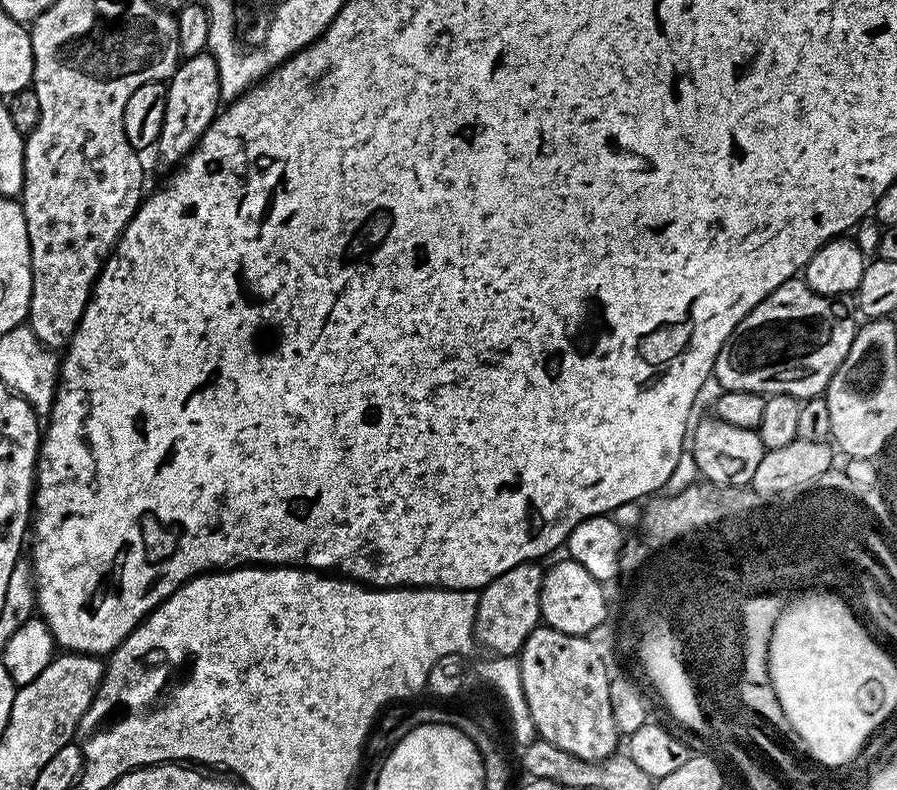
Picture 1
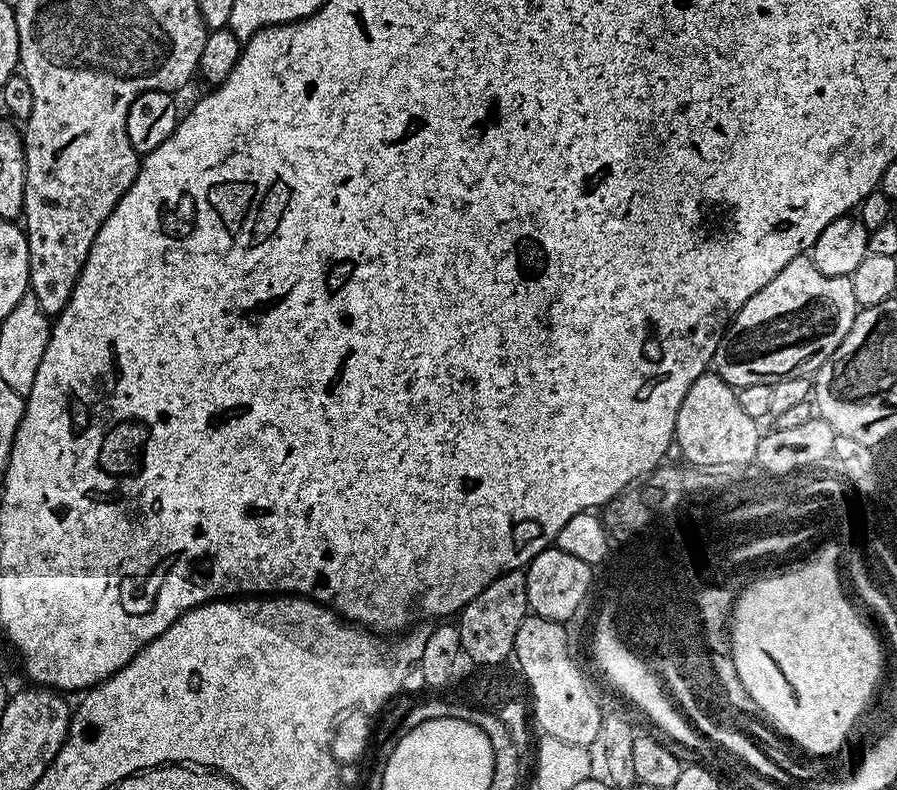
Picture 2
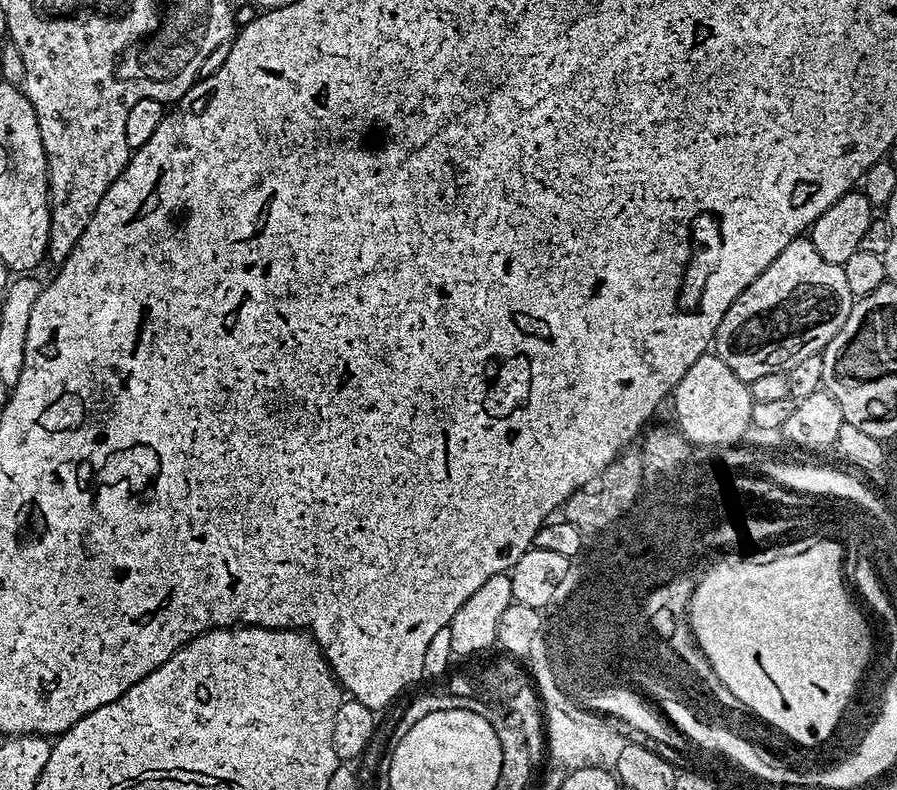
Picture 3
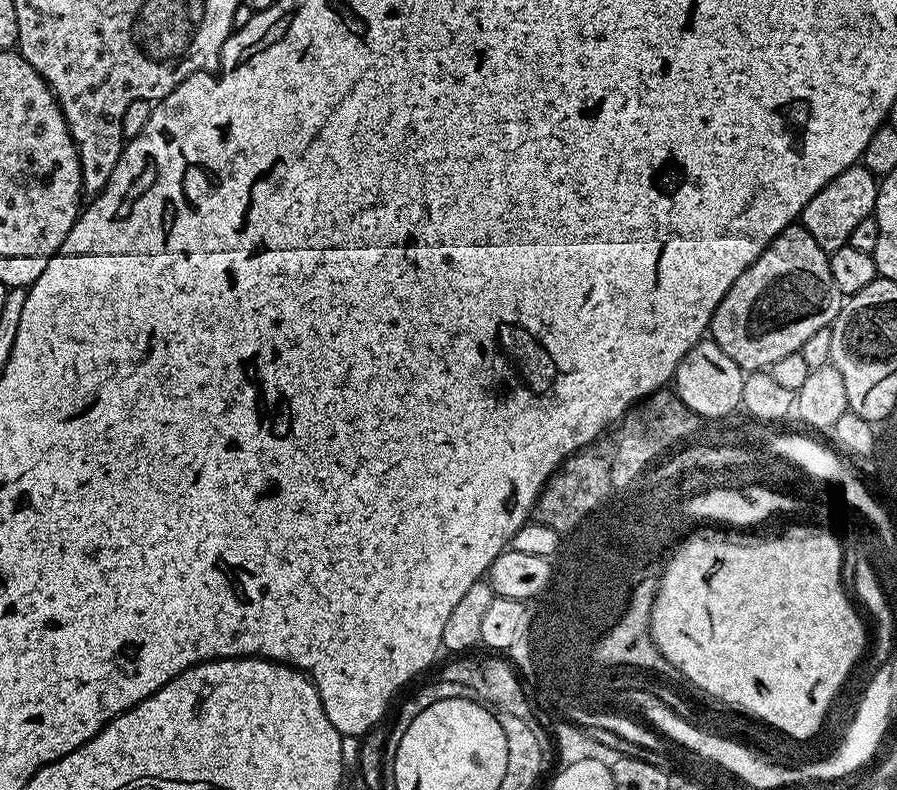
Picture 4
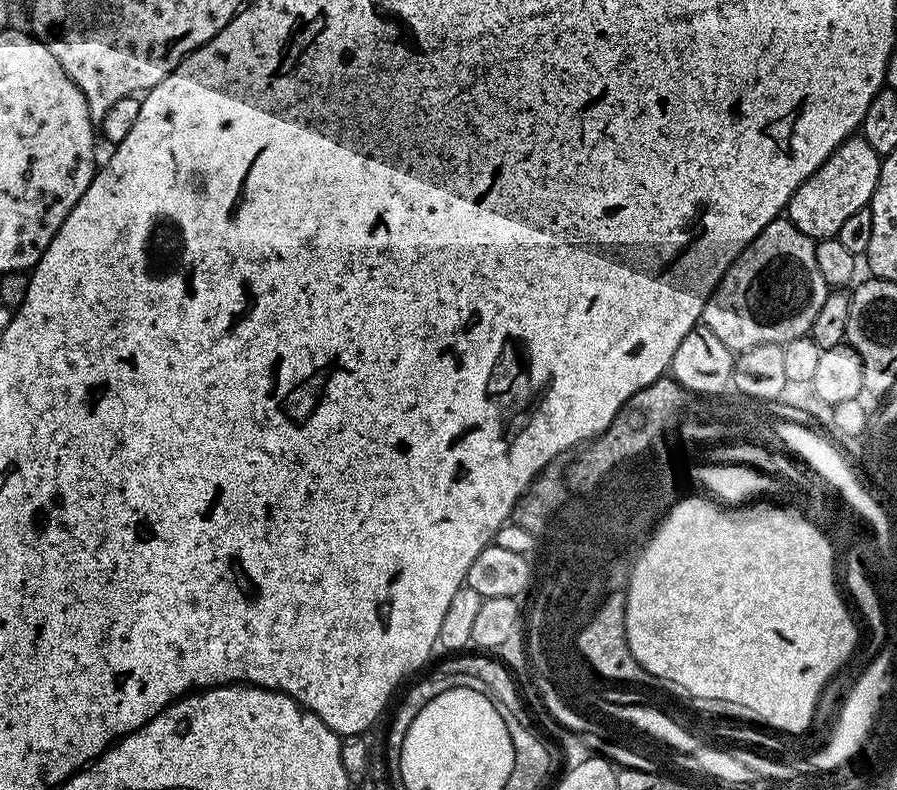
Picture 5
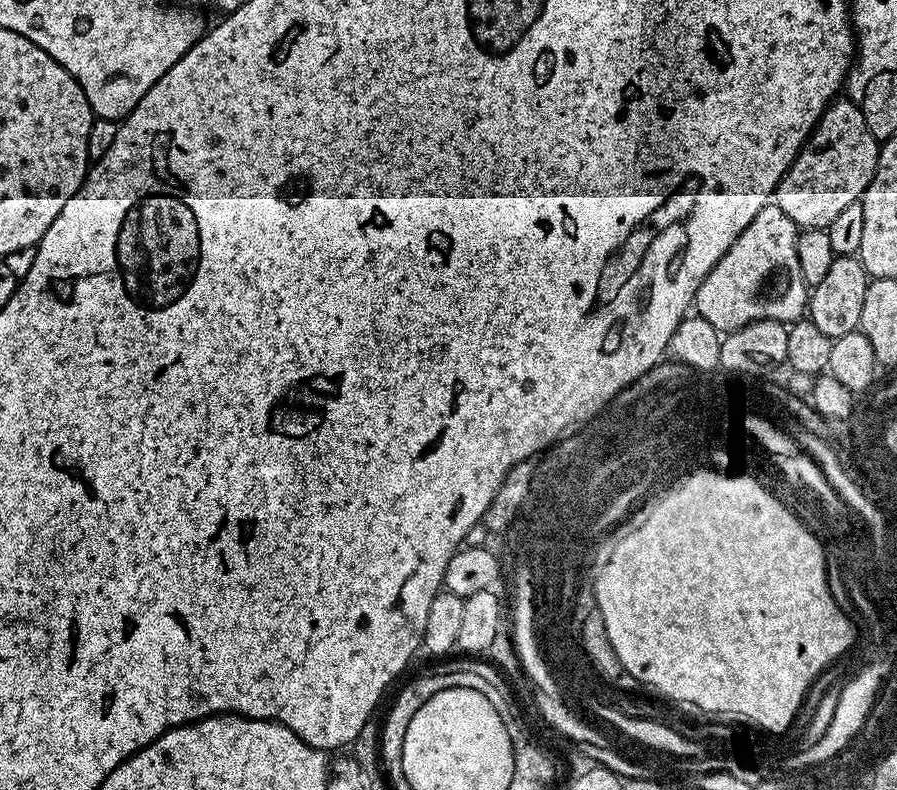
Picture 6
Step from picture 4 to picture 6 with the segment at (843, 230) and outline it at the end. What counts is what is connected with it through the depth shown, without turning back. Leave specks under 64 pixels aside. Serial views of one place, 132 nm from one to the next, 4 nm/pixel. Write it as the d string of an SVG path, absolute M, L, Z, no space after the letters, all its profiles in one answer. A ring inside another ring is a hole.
M837 98L824 111L815 130L808 135L808 141L796 155L795 162L788 167L788 173L780 179L774 203L782 210L782 214L786 214L786 218L796 223L797 229L822 228L826 230L830 222L834 222L834 218L838 218L838 214L846 210L846 206L857 203L863 197L866 186L872 181L879 153L880 144L874 138L874 134L870 134L866 126L864 111L860 109L859 103L847 98Z

